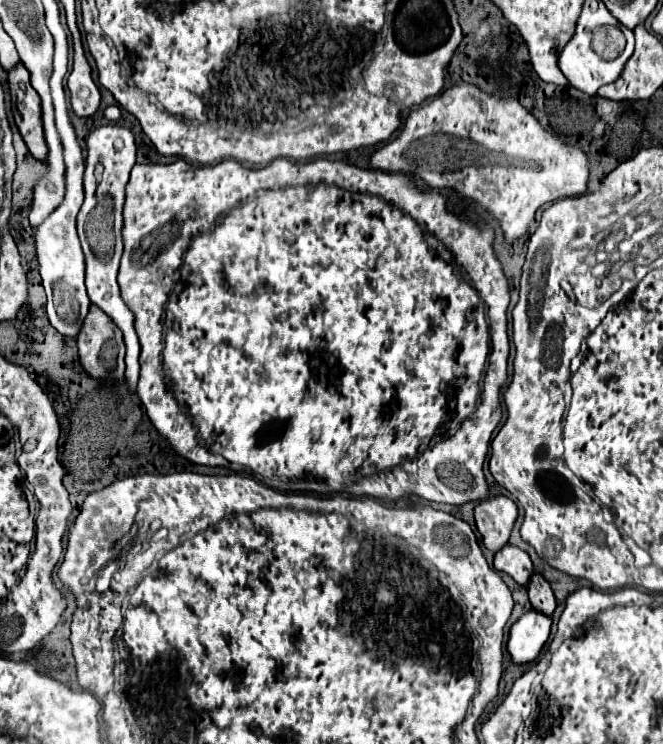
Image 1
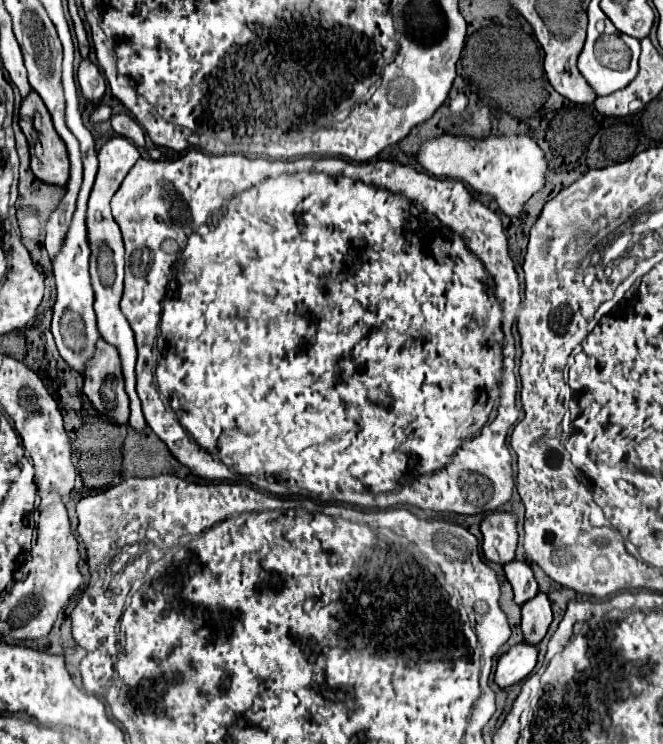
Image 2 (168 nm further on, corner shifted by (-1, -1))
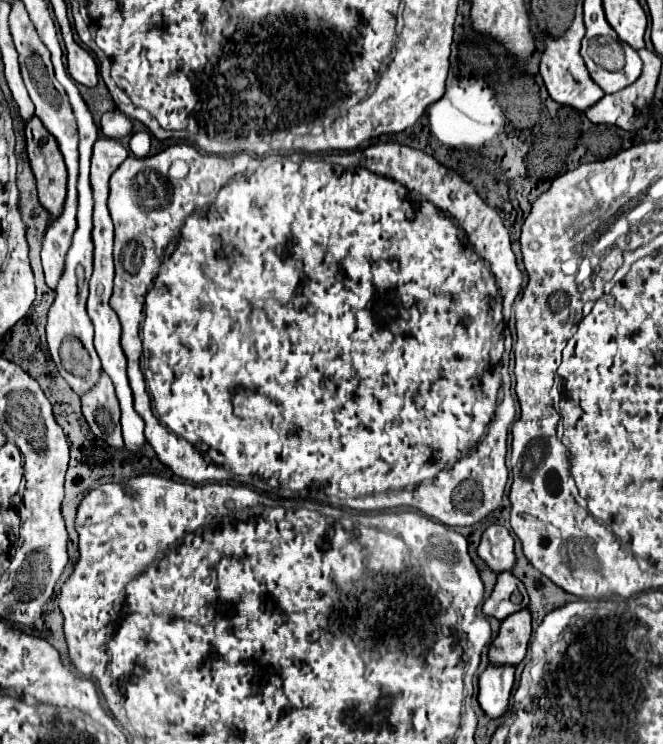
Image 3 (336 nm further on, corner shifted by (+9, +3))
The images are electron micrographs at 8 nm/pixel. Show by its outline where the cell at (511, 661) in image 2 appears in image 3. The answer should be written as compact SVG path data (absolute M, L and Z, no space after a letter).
M512 666L486 668L482 672L478 704L490 720L504 716L504 712L508 710L512 684L514 684L514 668Z

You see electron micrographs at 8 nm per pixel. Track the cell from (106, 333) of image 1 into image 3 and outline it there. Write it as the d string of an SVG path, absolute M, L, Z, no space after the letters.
M104 372L92 392L82 396L82 412L96 438L108 442L112 448L122 448L120 408L114 386Z

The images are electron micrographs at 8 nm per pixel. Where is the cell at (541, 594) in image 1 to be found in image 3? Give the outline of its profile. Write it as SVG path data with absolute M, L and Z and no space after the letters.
M520 610L512 616L508 616L500 624L498 636L488 646L488 664L500 666L500 664L514 664L518 666L528 650L530 634L532 634L532 616L528 610Z

